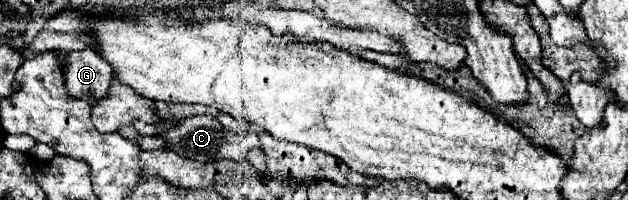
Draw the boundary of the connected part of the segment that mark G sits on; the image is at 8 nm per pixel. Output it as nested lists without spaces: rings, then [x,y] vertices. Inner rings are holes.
[[[84,48],[66,54],[64,78],[66,88],[72,96],[96,104],[94,100],[106,96],[114,72],[112,66],[106,60],[102,60],[92,48]]]

